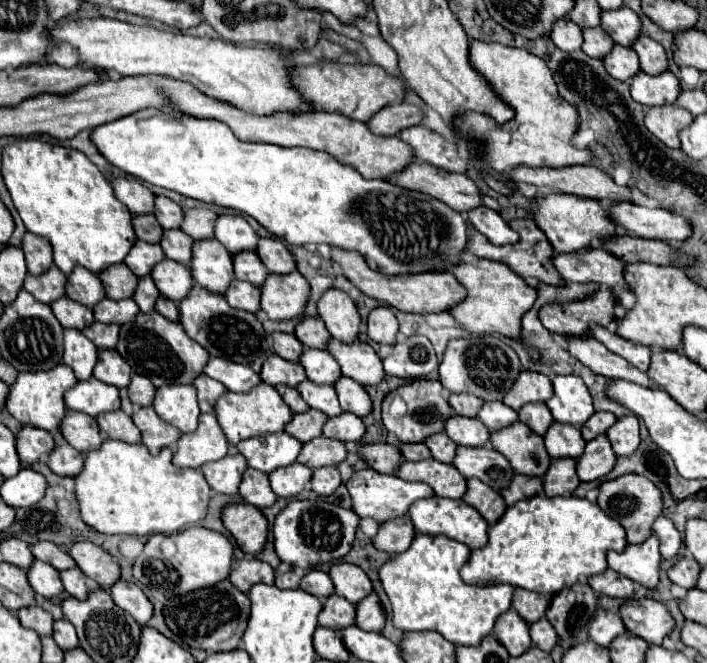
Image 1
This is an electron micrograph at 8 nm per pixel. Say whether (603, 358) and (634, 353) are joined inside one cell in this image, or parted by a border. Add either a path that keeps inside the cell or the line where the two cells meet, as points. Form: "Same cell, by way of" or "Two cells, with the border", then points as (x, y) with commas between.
Two cells, with the border (589, 335), (592, 335), (598, 342), (604, 344), (608, 350), (625, 358), (638, 370), (647, 373)

